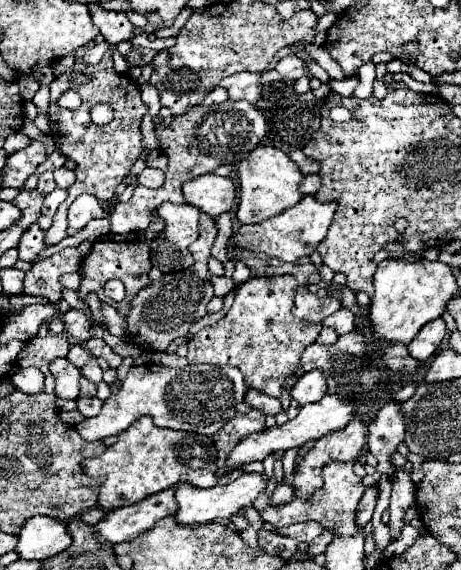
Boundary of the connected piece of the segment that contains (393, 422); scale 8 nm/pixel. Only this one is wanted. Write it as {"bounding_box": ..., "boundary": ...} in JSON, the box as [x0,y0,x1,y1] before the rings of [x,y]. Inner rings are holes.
{"bounding_box":[363,401,405,485],"boundary":[[[387,401],[381,411],[377,413],[375,421],[369,425],[369,435],[367,435],[367,445],[369,451],[377,457],[377,473],[363,477],[363,483],[377,485],[381,473],[387,473],[393,477],[395,467],[389,463],[391,453],[403,443],[405,437],[405,417],[401,411],[399,401]]]}

